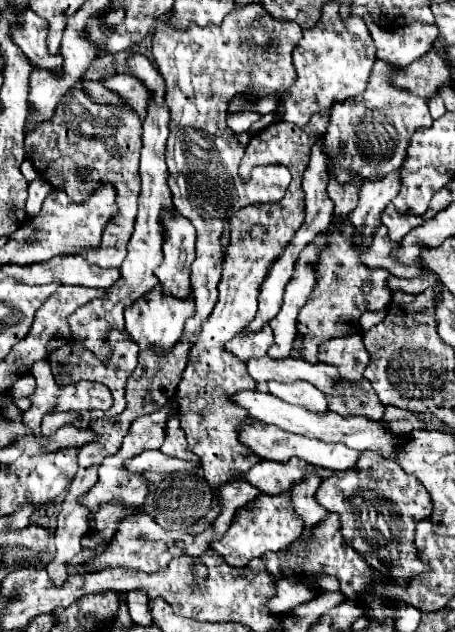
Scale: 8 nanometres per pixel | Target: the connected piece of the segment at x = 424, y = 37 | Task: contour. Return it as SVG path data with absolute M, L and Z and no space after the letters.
M371 20L366 23L378 49L376 55L394 67L406 67L416 57L424 55L438 37L438 27L434 23L415 21L396 29L382 29Z

